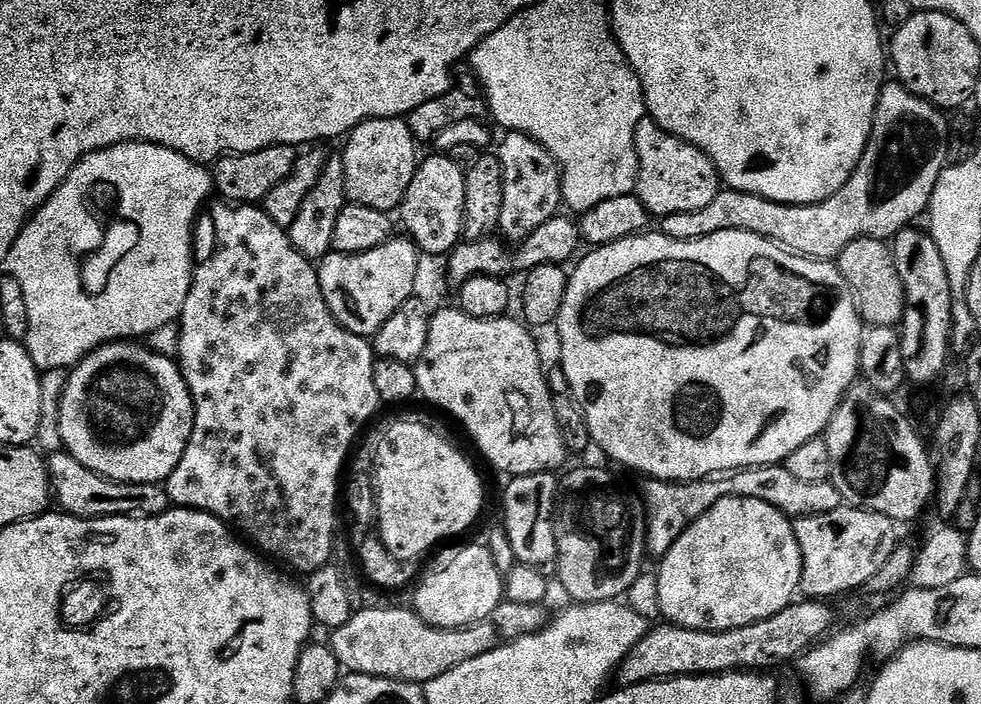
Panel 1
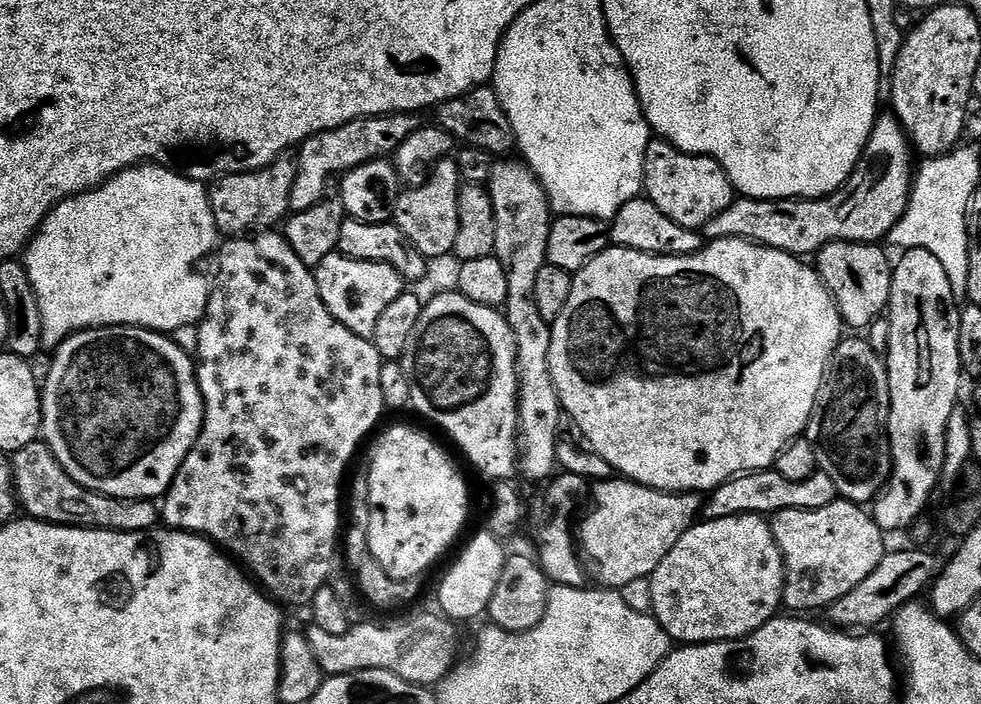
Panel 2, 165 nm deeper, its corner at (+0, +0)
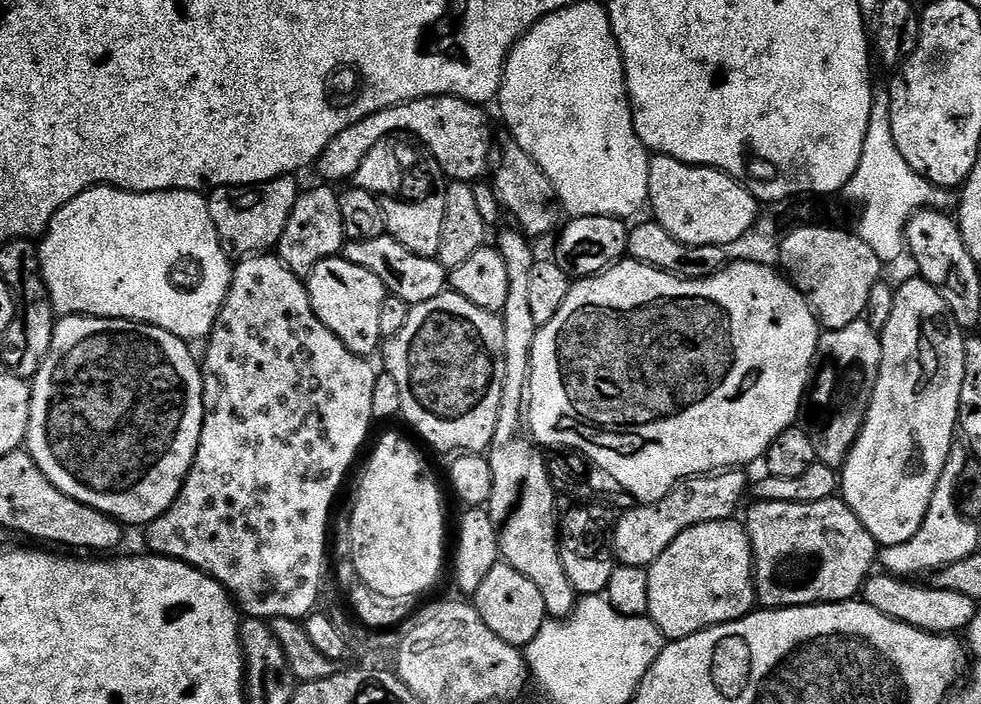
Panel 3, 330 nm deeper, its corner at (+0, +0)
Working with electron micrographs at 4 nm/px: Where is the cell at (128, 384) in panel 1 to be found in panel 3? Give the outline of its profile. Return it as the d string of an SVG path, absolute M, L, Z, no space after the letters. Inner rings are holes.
M65 316L57 319L56 329L50 342L50 350L37 370L31 377L30 387L32 401L30 402L30 422L28 423L28 438L26 450L34 458L38 470L50 478L50 482L62 494L98 510L102 514L112 516L121 525L140 524L147 526L153 520L167 512L168 507L180 495L180 487L192 468L196 451L202 438L204 425L204 378L198 361L190 354L187 343L179 340L161 328L152 324L140 324L137 320L106 320L102 316Z

